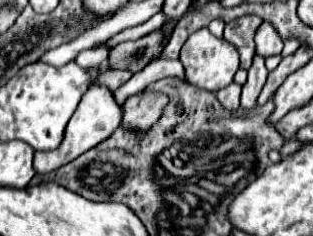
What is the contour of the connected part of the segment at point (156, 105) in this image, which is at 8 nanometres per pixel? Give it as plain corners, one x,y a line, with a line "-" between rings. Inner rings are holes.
140,91
122,105
122,127
148,133
150,127
162,117
162,109
168,105
168,101
170,99
164,93

